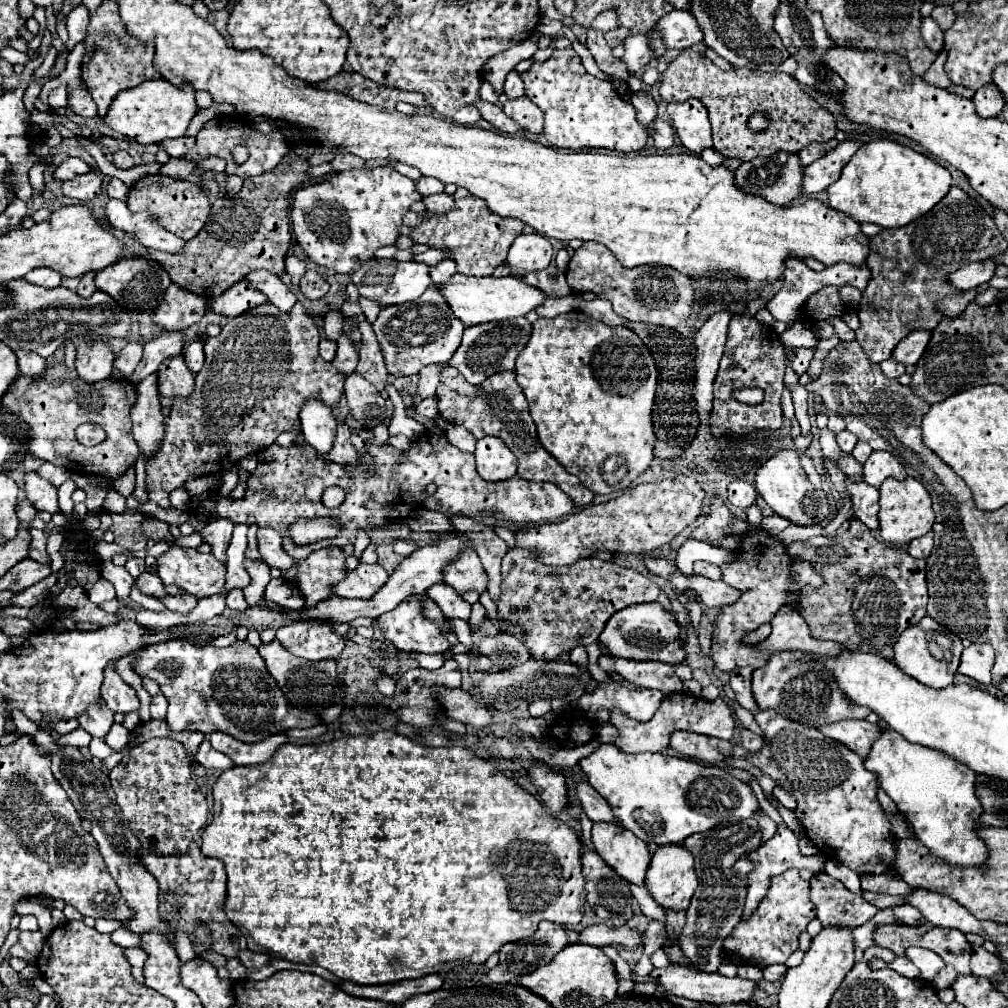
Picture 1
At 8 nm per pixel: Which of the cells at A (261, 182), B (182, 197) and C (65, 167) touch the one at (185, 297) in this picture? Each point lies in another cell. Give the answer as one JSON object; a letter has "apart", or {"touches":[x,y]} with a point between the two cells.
{"A":{"touches":[191,291]},"B":"apart","C":"apart"}

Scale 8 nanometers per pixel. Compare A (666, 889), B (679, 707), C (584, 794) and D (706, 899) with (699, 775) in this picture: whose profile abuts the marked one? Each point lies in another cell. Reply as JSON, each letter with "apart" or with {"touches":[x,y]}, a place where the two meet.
{"A":{"touches":[668,844]},"B":{"touches":[633,753]},"C":{"touches":[605,800]},"D":{"touches":[698,832]}}

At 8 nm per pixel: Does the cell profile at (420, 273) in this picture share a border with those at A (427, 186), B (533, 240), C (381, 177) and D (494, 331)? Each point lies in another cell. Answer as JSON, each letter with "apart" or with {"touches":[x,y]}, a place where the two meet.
{"A":"apart","B":"apart","C":{"touches":[363,263]},"D":"apart"}

